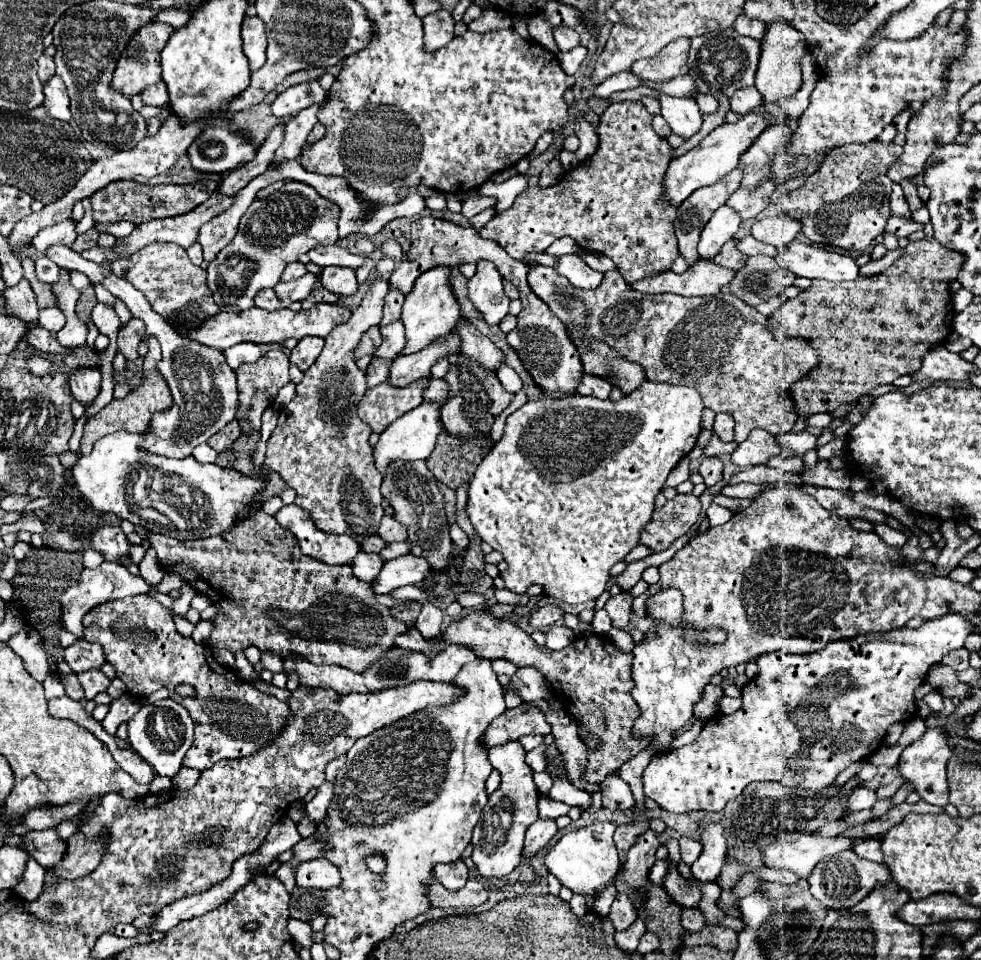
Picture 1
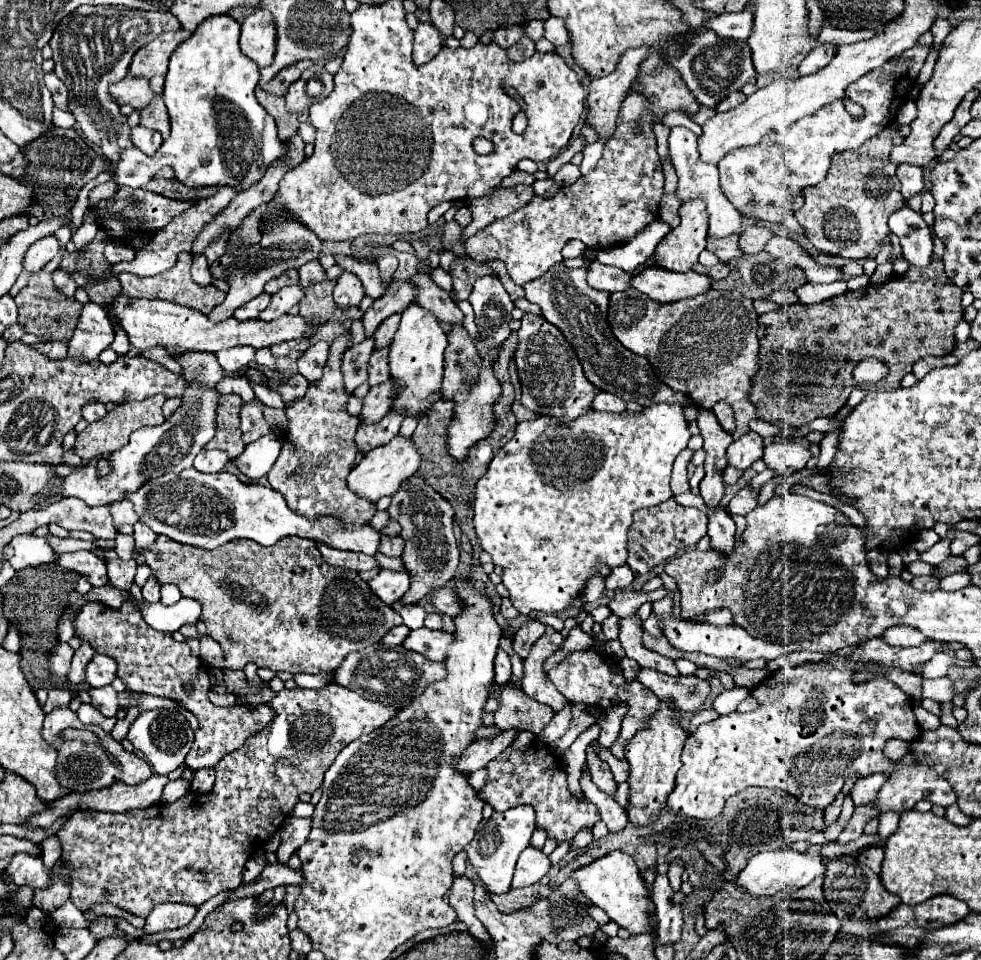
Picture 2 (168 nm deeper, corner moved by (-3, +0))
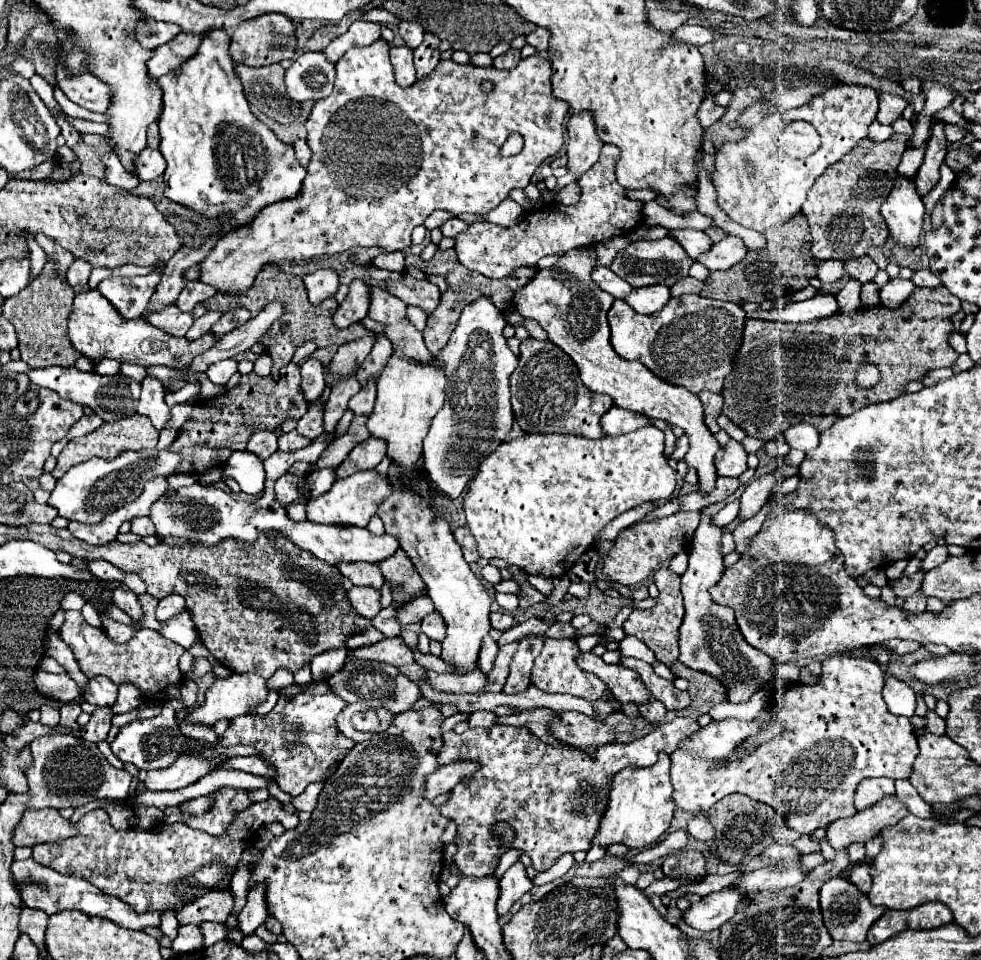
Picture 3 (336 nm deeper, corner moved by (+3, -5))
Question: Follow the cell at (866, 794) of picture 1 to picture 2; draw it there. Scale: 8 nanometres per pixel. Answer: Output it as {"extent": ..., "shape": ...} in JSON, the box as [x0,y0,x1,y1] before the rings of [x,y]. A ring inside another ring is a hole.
{"extent":[852,774,886,806],"shape":[[[872,774],[872,776],[866,776],[866,778],[860,778],[854,788],[852,788],[852,800],[856,806],[868,806],[876,800],[876,794],[878,790],[882,788],[882,784],[886,782],[886,776],[884,774]]]}

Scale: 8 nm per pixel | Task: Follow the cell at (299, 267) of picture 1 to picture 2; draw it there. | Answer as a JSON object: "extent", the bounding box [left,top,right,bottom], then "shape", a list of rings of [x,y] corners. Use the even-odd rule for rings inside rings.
{"extent":[298,260,326,288],"shape":[[[318,260],[314,262],[308,262],[304,264],[302,268],[298,268],[298,276],[300,276],[300,286],[306,288],[310,284],[316,284],[318,280],[324,280],[326,274],[324,274],[324,268],[318,264]]]}

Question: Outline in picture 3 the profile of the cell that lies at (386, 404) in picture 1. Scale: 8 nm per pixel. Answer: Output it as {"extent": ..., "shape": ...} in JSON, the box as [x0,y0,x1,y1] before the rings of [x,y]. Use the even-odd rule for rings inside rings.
{"extent":[336,437,386,481],"shape":[[[370,437],[368,441],[356,445],[356,449],[352,449],[352,453],[344,459],[340,469],[336,469],[336,481],[346,479],[356,471],[374,469],[384,459],[384,455],[386,455],[384,441]]]}

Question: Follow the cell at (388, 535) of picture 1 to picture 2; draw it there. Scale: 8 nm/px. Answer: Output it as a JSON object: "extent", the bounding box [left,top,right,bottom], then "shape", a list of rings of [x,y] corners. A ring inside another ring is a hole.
{"extent":[378,534,404,556],"shape":[[[382,534],[380,548],[378,548],[382,554],[386,554],[386,556],[400,556],[402,548],[404,548],[404,538],[402,536],[386,536],[386,534]]]}

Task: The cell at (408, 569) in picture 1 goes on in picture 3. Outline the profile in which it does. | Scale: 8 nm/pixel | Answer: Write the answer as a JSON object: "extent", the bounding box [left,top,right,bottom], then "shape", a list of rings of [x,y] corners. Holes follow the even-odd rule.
{"extent":[348,587,380,619],"shape":[[[352,587],[348,591],[348,601],[354,613],[364,619],[372,619],[380,611],[380,591],[374,591],[374,589]]]}

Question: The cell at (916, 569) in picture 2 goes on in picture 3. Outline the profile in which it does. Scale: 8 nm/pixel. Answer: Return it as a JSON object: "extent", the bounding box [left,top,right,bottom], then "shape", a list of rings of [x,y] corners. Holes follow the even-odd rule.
{"extent":[885,559,907,580],"shape":[[[902,559],[898,561],[895,561],[890,565],[887,565],[887,567],[885,568],[885,574],[889,580],[899,579],[903,575],[904,569],[907,565],[907,560]]]}

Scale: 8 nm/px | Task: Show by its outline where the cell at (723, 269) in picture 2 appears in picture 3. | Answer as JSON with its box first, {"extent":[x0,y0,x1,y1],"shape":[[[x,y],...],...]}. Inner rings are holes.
{"extent":[670,277,704,297],"shape":[[[686,277],[686,279],[678,281],[674,287],[670,287],[670,297],[678,297],[684,293],[700,293],[702,285],[704,285],[704,281],[698,281],[694,277]]]}

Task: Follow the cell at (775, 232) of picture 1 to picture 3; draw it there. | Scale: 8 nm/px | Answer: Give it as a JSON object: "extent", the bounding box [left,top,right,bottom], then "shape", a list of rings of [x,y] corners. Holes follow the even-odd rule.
{"extent":[696,237,746,271],"shape":[[[724,237],[722,241],[714,243],[706,253],[702,253],[696,261],[702,263],[708,271],[726,271],[746,255],[746,245],[740,237]]]}

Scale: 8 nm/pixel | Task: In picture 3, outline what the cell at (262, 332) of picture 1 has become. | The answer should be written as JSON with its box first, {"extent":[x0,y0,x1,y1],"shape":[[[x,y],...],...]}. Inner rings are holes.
{"extent":[68,289,218,369],"shape":[[[96,289],[78,293],[74,297],[72,313],[68,317],[68,339],[72,341],[72,347],[88,359],[110,357],[122,363],[138,363],[144,367],[162,365],[170,369],[182,369],[202,349],[210,349],[210,345],[218,341],[218,337],[212,333],[206,333],[204,337],[200,337],[200,341],[186,341],[184,337],[178,339],[168,337],[164,331],[146,323],[142,317],[136,317],[136,321],[124,321],[116,313],[116,309],[112,309],[112,305],[108,305],[108,301],[100,297]]]}

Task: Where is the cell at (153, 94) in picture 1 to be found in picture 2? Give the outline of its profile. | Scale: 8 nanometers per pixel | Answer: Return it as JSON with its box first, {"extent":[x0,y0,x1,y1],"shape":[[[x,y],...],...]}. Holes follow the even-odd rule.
{"extent":[110,74,156,110],"shape":[[[126,74],[126,78],[120,80],[118,84],[110,86],[110,92],[114,100],[118,100],[118,104],[130,104],[136,110],[146,108],[156,96],[156,92],[150,86],[150,80],[134,78],[130,74]]]}

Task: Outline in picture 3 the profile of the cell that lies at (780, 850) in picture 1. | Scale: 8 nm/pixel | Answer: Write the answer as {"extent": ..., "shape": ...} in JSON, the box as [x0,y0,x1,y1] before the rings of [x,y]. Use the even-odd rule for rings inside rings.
{"extent":[682,887,744,931],"shape":[[[726,887],[718,893],[710,893],[708,897],[702,897],[698,903],[692,903],[682,913],[682,921],[700,931],[718,929],[732,919],[732,915],[736,913],[736,905],[742,899],[744,899],[742,893],[738,893],[732,887]]]}

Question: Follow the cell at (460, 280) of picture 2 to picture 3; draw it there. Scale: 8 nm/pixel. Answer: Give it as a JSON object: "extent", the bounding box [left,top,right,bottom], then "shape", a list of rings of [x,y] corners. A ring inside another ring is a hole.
{"extent":[405,249,536,355],"shape":[[[438,249],[436,255],[430,261],[422,261],[418,255],[408,255],[405,258],[405,263],[406,265],[417,265],[426,274],[442,275],[446,279],[446,283],[448,283],[446,293],[442,293],[442,297],[440,297],[440,305],[428,315],[426,329],[422,331],[424,333],[426,347],[430,349],[432,355],[438,355],[440,349],[446,345],[446,341],[450,339],[452,331],[456,329],[456,323],[460,319],[460,313],[462,313],[462,309],[466,305],[470,305],[472,301],[476,301],[480,297],[488,297],[498,311],[504,311],[506,305],[512,303],[514,293],[520,287],[524,287],[528,281],[532,281],[532,277],[536,275],[536,269],[532,269],[532,267],[520,267],[512,277],[504,277],[504,281],[480,277],[480,273],[472,273],[470,269],[464,269],[464,265],[460,265],[460,261],[456,261],[456,251],[454,249],[446,249],[446,251],[440,251]]]}

